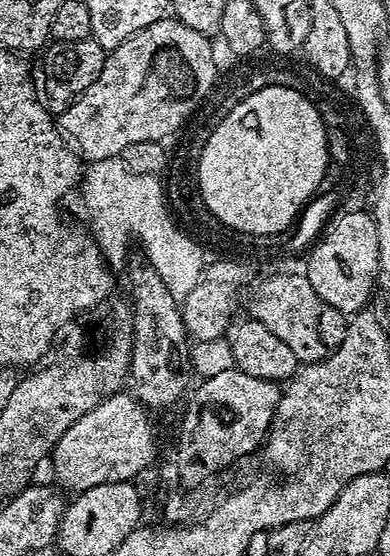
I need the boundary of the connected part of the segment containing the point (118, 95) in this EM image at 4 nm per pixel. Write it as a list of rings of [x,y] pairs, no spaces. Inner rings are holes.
[[[165,17],[146,29],[138,29],[138,33],[105,54],[102,73],[98,73],[94,85],[81,93],[65,111],[59,112],[61,132],[71,140],[75,150],[92,163],[120,157],[127,146],[138,142],[161,142],[167,140],[167,135],[175,136],[177,123],[190,115],[196,99],[212,82],[213,72],[218,68],[213,49],[212,39],[204,42],[200,33],[182,25],[175,17]]]

